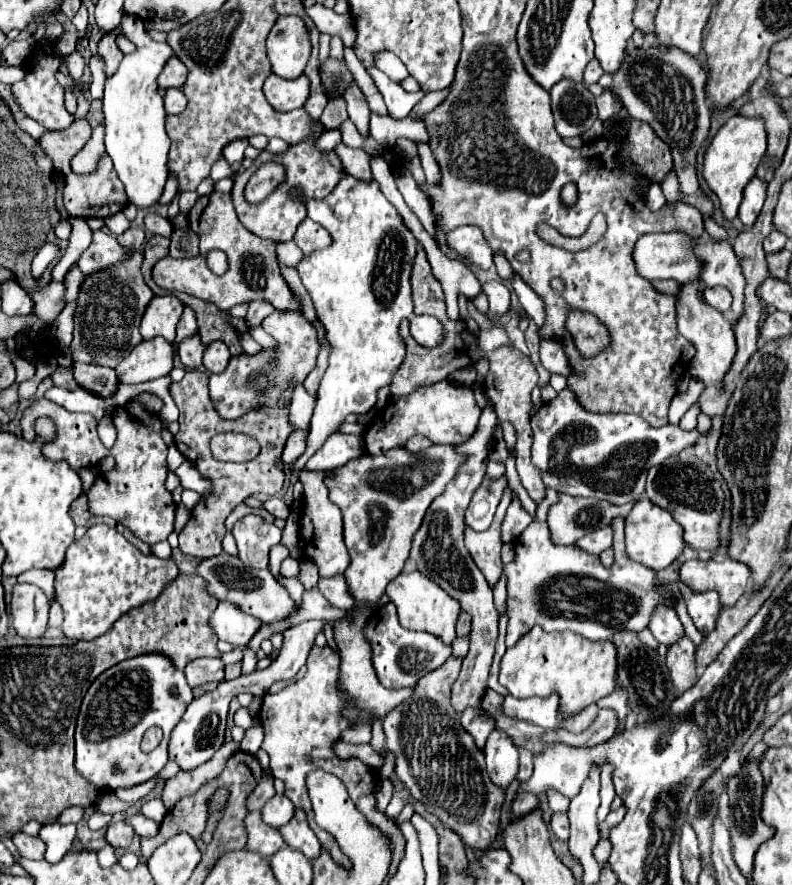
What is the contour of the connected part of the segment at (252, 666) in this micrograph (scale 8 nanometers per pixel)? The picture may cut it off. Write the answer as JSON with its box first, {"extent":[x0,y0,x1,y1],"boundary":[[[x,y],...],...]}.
{"extent":[242,647,256,675],"boundary":[[[244,647],[244,659],[242,659],[242,675],[248,675],[248,673],[254,673],[256,671],[256,653],[254,651],[248,651]]]}

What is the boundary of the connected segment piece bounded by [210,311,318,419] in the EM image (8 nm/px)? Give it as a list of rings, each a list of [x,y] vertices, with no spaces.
[[[274,311],[262,321],[262,329],[270,333],[278,341],[278,349],[262,349],[258,355],[242,355],[232,357],[228,367],[218,373],[210,375],[210,399],[214,403],[214,409],[224,419],[238,419],[250,409],[256,409],[258,405],[282,405],[292,397],[290,383],[304,381],[306,375],[314,369],[316,363],[316,347],[318,347],[318,335],[312,323],[302,313],[280,313]]]

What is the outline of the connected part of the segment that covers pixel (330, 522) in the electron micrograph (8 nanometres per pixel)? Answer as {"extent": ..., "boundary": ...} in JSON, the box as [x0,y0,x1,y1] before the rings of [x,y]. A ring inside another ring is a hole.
{"extent":[300,471,350,577],"boundary":[[[302,471],[300,473],[300,483],[304,485],[300,543],[304,547],[304,555],[318,567],[320,575],[332,577],[336,573],[344,573],[344,569],[350,563],[350,557],[348,557],[348,549],[342,539],[340,509],[328,499],[328,487],[324,485],[324,477],[328,477],[328,471]]]}

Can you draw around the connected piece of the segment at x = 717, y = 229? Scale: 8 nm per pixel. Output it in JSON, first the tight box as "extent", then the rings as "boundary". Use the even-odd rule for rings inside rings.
{"extent":[704,217,732,241],"boundary":[[[706,217],[706,219],[704,219],[704,227],[706,227],[706,233],[708,233],[714,241],[726,241],[726,239],[732,241],[732,237],[728,235],[728,231],[726,231],[724,227],[720,227],[714,219],[708,219],[708,217]]]}

